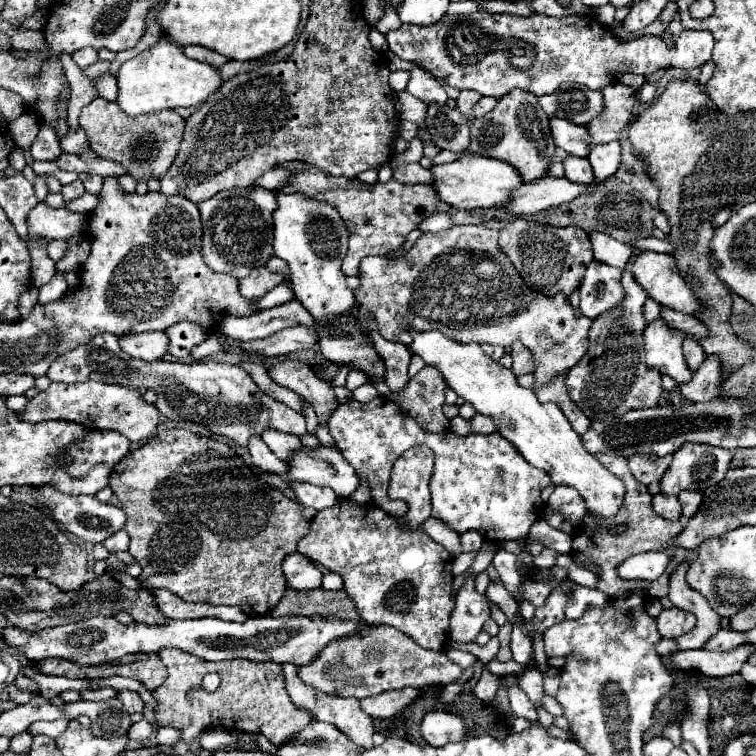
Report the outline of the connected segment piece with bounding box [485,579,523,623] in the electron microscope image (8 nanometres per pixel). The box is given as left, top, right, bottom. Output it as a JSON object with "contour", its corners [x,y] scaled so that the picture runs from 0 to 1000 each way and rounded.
{"contour":[[[655,766],[655,769],[647,771],[642,790],[644,790],[649,798],[655,798],[655,800],[657,800],[657,803],[660,803],[660,806],[663,806],[663,808],[676,819],[676,824],[692,821],[692,816],[687,813],[684,795],[673,787],[673,782],[671,782],[668,774],[663,771],[663,766]]]}

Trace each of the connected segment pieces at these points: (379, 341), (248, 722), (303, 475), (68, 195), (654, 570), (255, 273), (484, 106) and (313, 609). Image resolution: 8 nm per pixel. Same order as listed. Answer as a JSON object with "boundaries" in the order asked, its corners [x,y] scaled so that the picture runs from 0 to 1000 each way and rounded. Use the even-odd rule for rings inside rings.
{"boundaries":[[[[475,405],[475,422],[481,435],[485,435],[493,450],[495,458],[499,459],[499,467],[504,470],[504,475],[509,475],[509,507],[517,517],[533,517],[541,507],[541,496],[538,496],[538,485],[544,478],[544,467],[520,451],[508,448],[499,434],[499,427],[493,415],[480,405]]],[[[234,856],[213,858],[213,874],[221,880],[221,901],[202,917],[208,933],[202,938],[208,962],[229,962],[239,967],[239,980],[250,985],[253,996],[266,991],[263,975],[269,964],[300,964],[300,967],[324,967],[324,970],[348,970],[361,985],[372,985],[385,978],[396,962],[403,962],[417,948],[401,938],[390,935],[374,909],[374,888],[369,877],[308,872],[308,874],[271,874],[266,869],[250,866]],[[271,890],[287,890],[292,906],[287,914],[274,917],[266,909]]],[[[422,589],[422,591],[398,591],[396,597],[388,597],[388,607],[380,610],[382,618],[382,631],[390,636],[403,636],[403,639],[414,639],[414,642],[433,642],[438,644],[448,657],[462,657],[472,644],[475,644],[475,634],[470,628],[470,623],[462,618],[462,612],[456,612],[451,597],[443,589]]],[[[102,237],[102,239],[97,239],[97,242],[91,242],[91,245],[83,245],[81,250],[81,258],[83,258],[83,263],[89,266],[89,269],[94,269],[97,263],[102,263],[104,258],[110,258],[112,255],[112,250],[110,250],[110,242]]],[[[872,729],[845,731],[845,734],[837,734],[837,737],[827,739],[819,747],[819,763],[864,769],[882,753],[882,745],[885,745],[882,731],[872,731]]],[[[340,353],[332,358],[332,364],[316,372],[316,385],[327,396],[340,396],[356,388],[361,380],[366,380],[374,372],[377,366],[372,361],[358,361],[353,353]]],[[[636,128],[636,131],[634,131],[634,136],[631,136],[631,139],[626,142],[626,147],[623,147],[623,155],[626,155],[626,157],[631,157],[631,155],[636,155],[636,152],[647,149],[655,139],[657,139],[657,131],[652,131],[652,128]]],[[[380,779],[369,800],[358,808],[361,816],[372,813],[443,813],[456,819],[475,819],[470,808],[470,798],[451,782],[433,782],[433,779],[411,779],[411,782],[390,782]]]]}

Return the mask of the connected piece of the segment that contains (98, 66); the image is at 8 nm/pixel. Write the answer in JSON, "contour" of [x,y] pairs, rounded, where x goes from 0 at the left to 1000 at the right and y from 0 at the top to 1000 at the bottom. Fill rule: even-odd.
{"contour":[[[128,81],[123,86],[114,89],[110,91],[110,95],[118,103],[126,103],[128,101],[134,101],[138,97],[144,94],[146,82],[142,81]]]}

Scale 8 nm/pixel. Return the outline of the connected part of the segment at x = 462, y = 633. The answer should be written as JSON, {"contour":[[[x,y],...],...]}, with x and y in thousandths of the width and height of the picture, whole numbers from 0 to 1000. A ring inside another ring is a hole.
{"contour":[[[620,766],[604,784],[604,798],[597,813],[597,845],[604,851],[626,851],[639,824],[647,819],[647,795],[628,782],[626,766]]]}

